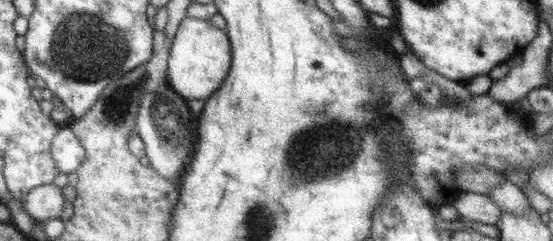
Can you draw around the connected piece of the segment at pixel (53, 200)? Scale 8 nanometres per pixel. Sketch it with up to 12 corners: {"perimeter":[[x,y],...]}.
{"perimeter":[[61,187],[30,189],[21,206],[32,219],[59,217]]}

